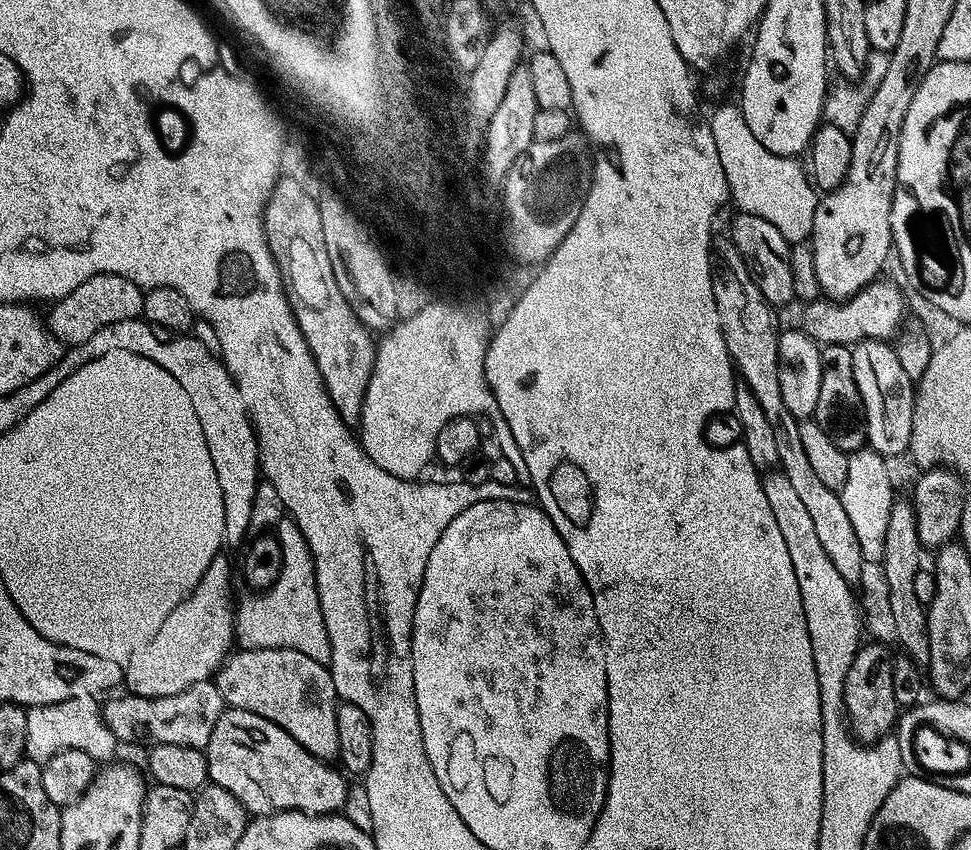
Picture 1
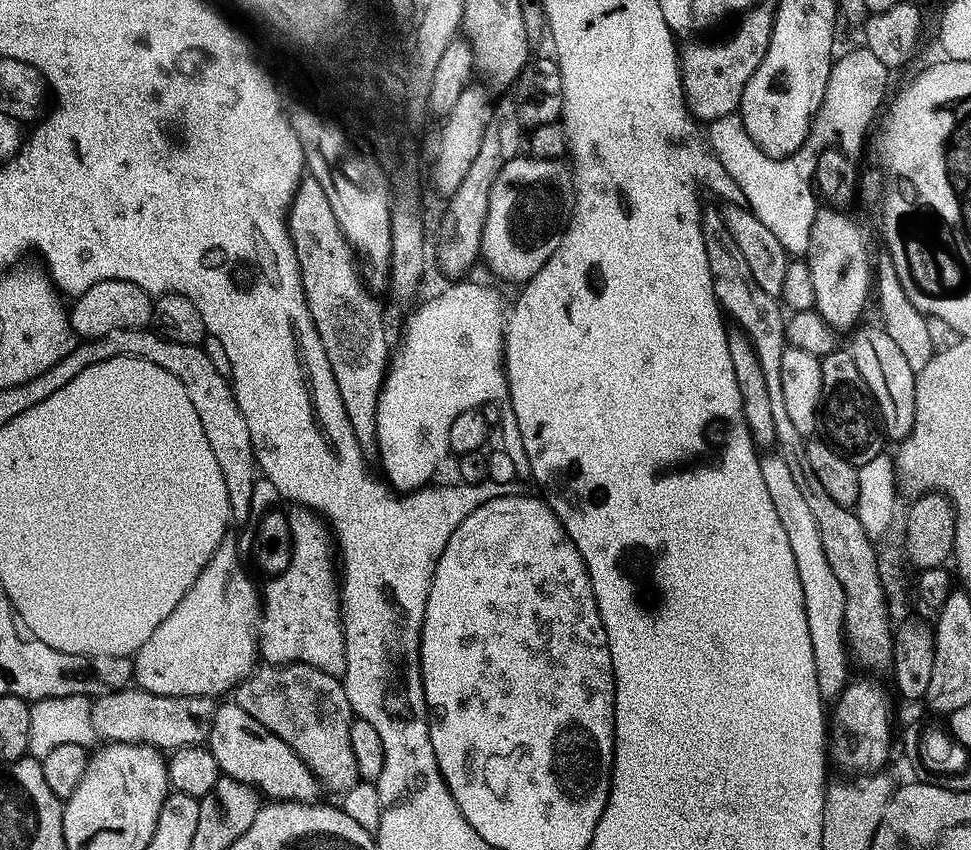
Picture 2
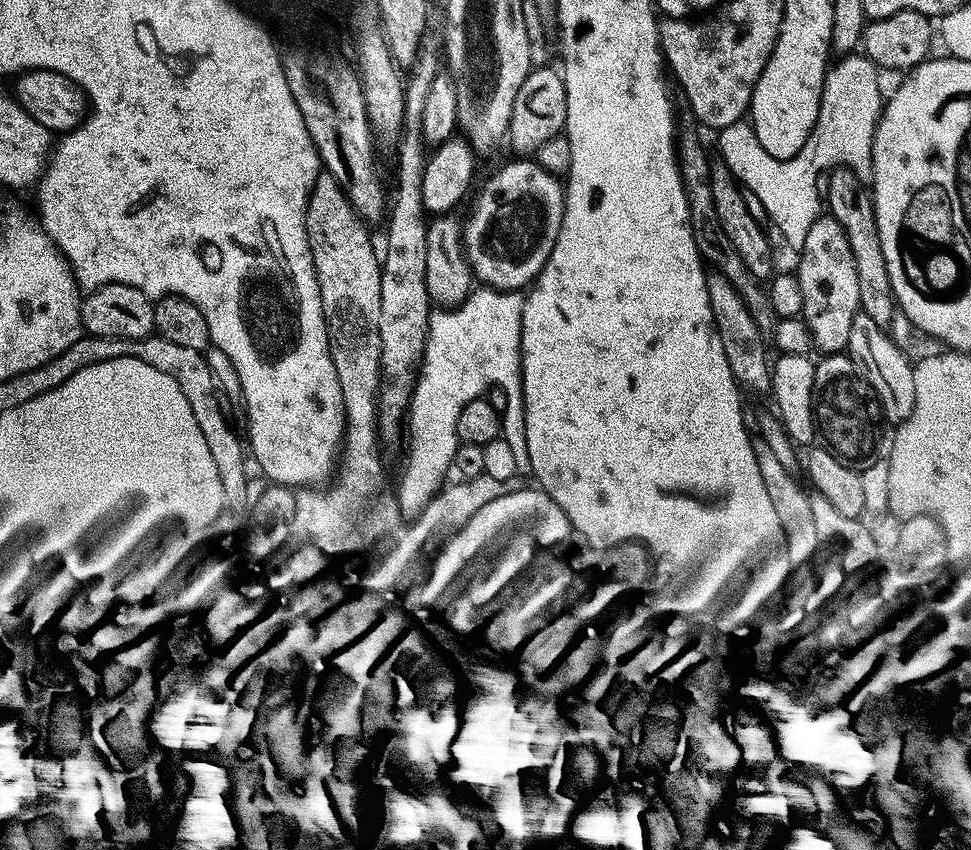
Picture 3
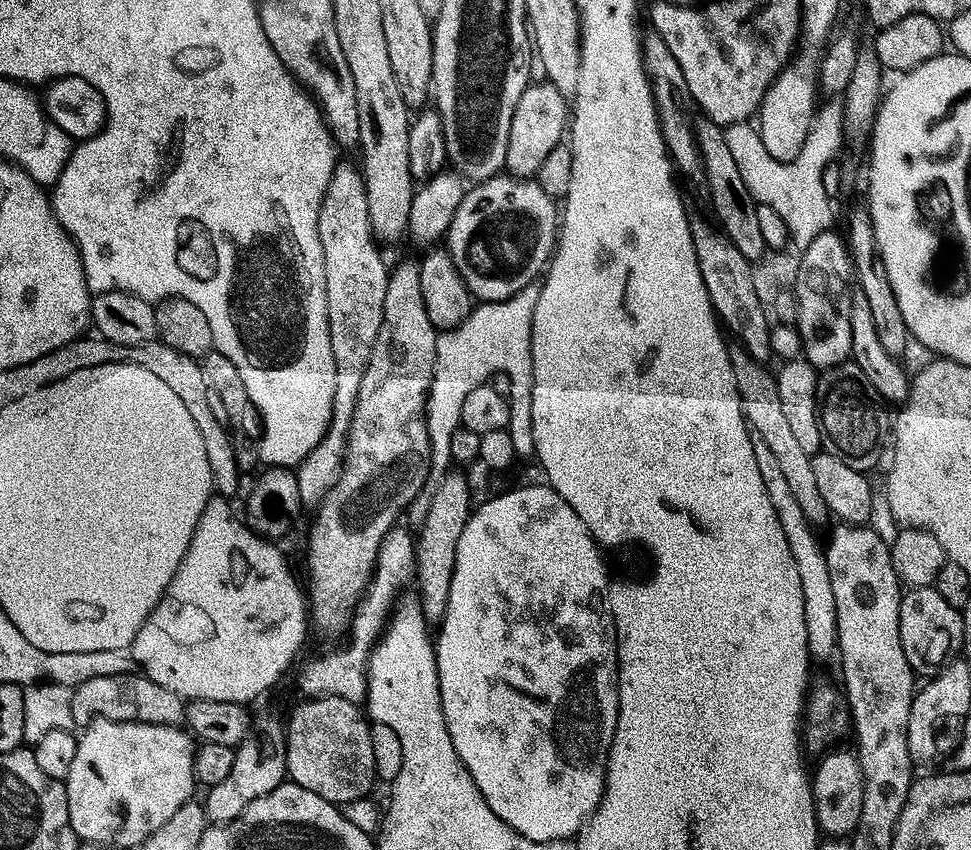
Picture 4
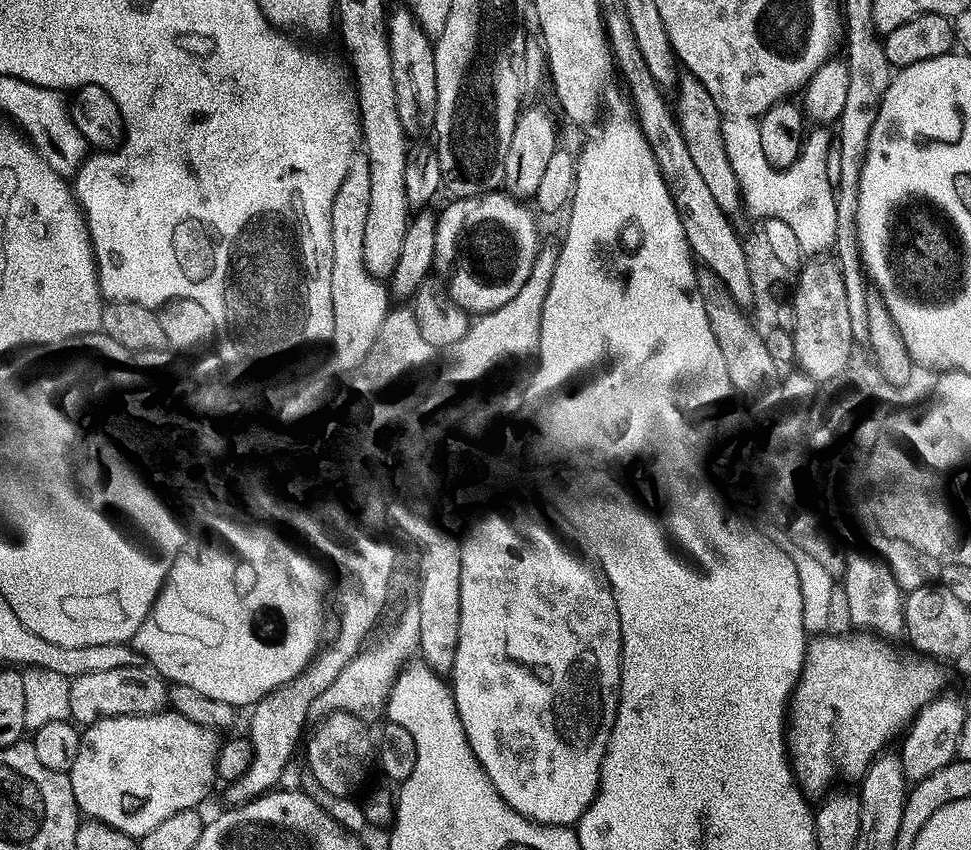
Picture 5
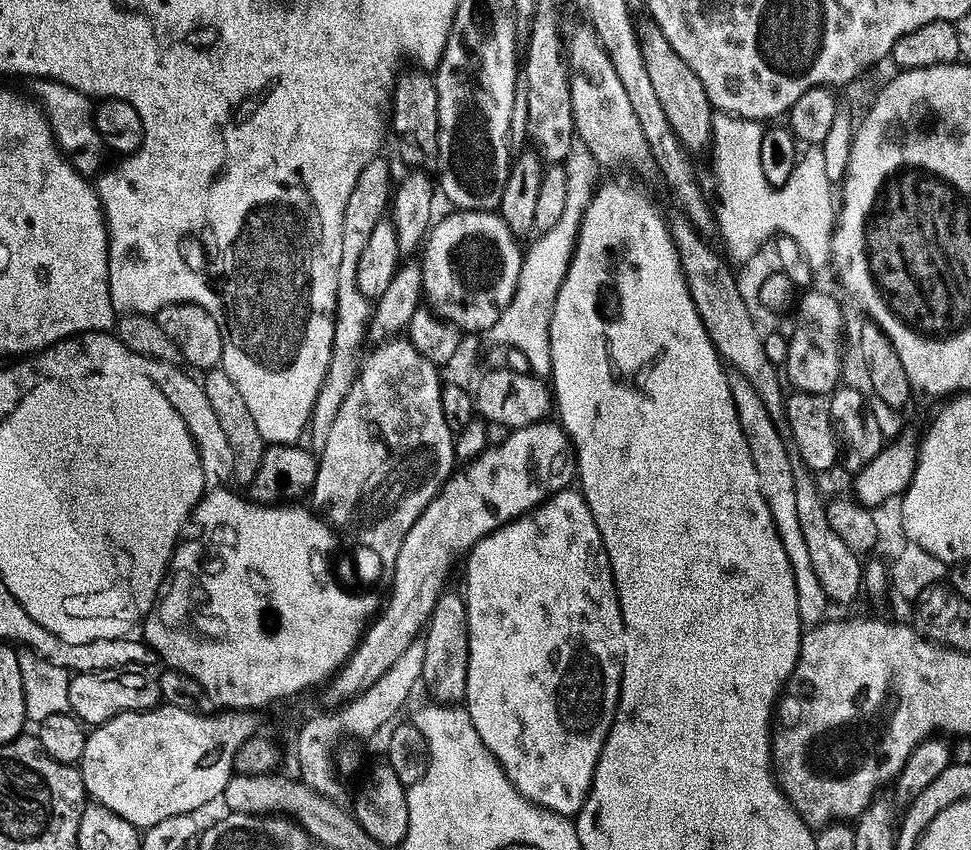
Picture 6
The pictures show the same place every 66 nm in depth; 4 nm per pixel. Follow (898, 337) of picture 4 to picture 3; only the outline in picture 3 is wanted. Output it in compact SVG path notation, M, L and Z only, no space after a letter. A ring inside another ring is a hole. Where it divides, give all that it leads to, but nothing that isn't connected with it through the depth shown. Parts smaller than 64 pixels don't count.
M833 167L828 172L830 178L829 194L826 197L827 211L839 222L846 238L850 242L850 254L854 254L854 266L858 270L858 290L860 291L860 306L863 312L870 314L878 326L887 329L894 312L894 297L890 278L886 274L886 258L882 258L882 242L878 238L878 222L876 221L876 208L872 205L872 194L867 183L860 181L860 176L852 168Z

